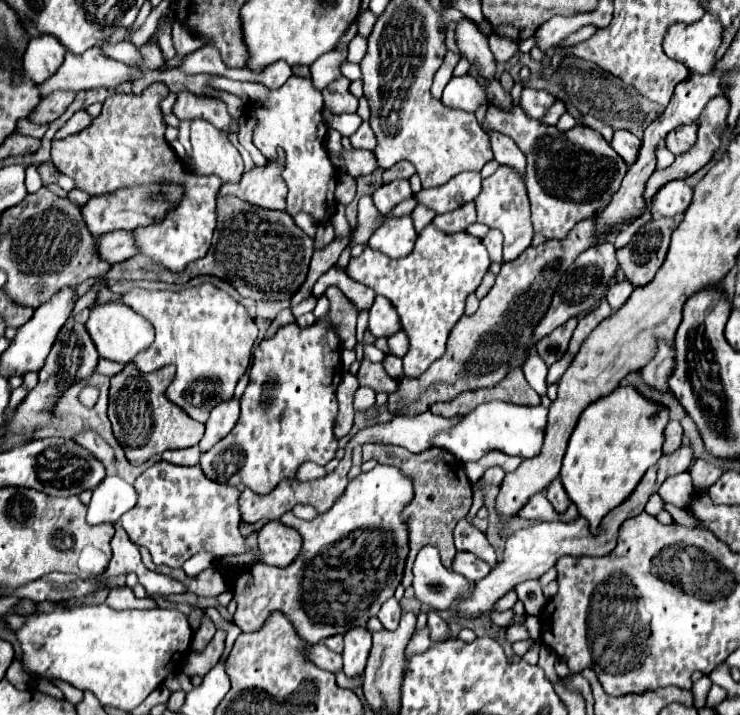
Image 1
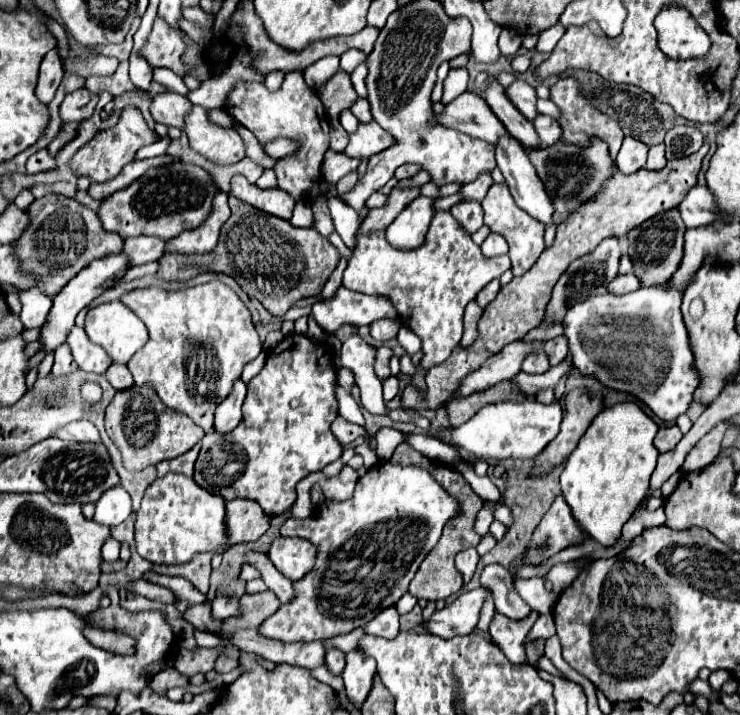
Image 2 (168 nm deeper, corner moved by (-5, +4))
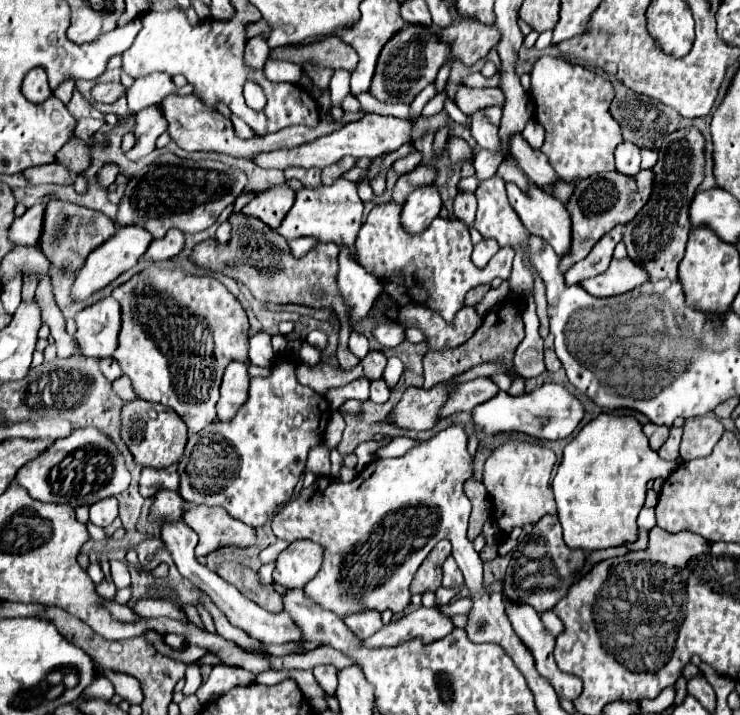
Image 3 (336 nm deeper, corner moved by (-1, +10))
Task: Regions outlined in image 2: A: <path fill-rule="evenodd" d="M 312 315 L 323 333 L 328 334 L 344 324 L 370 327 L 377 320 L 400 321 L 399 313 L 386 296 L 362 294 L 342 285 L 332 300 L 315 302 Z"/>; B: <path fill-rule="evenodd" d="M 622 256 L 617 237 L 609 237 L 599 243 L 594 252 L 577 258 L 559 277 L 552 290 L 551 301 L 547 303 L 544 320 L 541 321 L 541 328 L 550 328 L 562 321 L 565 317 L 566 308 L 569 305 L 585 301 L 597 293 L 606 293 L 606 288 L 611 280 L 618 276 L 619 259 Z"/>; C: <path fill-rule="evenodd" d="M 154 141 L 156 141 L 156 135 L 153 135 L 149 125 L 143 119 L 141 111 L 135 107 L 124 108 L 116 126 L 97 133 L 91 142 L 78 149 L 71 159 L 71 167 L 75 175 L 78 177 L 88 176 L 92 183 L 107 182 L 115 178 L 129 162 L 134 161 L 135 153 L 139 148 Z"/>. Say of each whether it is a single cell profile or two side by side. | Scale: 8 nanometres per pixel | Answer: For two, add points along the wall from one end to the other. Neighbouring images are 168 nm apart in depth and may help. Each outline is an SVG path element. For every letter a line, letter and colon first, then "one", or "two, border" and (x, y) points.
A: one
B: one
C: one

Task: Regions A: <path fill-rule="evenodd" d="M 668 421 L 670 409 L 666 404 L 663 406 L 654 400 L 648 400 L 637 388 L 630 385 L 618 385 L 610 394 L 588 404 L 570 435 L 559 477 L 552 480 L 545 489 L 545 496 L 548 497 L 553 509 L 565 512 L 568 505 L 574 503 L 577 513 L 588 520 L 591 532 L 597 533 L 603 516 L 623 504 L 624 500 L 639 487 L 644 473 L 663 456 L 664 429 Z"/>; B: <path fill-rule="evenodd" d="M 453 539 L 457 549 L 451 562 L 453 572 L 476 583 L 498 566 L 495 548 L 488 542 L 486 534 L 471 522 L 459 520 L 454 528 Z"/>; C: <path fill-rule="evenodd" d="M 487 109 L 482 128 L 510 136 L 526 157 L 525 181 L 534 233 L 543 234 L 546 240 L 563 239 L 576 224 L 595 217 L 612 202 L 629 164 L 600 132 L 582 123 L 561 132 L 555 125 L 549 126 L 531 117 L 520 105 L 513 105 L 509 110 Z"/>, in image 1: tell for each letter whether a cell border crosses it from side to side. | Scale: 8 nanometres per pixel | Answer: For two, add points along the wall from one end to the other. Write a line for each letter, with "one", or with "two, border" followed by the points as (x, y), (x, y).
A: two, border (559, 476), (560, 483), (571, 502)
B: two, border (457, 551), (471, 551), (490, 569)
C: one

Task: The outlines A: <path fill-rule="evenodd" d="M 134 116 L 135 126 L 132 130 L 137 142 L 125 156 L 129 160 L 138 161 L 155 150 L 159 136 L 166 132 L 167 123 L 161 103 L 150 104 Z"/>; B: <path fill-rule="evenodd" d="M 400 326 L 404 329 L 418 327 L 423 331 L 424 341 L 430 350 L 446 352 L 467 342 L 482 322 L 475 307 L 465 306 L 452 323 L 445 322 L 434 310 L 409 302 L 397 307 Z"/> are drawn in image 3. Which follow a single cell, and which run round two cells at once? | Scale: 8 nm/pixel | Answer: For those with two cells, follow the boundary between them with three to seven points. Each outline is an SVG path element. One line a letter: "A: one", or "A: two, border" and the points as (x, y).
A: one
B: one

